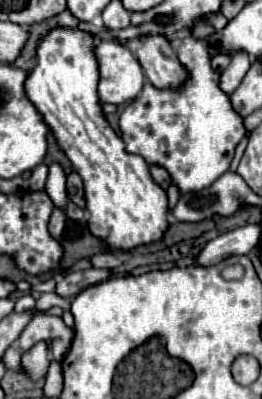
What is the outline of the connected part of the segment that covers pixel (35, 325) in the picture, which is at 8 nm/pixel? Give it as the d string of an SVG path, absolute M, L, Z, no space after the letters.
M37 314L27 328L19 336L19 346L23 352L31 350L37 342L43 342L51 338L53 340L53 358L61 362L65 352L71 346L73 340L73 330L69 330L59 316L49 316L49 314Z

